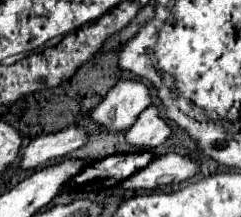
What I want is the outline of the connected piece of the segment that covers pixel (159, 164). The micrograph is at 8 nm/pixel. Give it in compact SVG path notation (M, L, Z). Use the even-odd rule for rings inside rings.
M166 154L154 158L150 166L138 170L134 176L122 182L124 188L160 188L164 184L180 184L194 178L200 172L200 164L190 156Z

